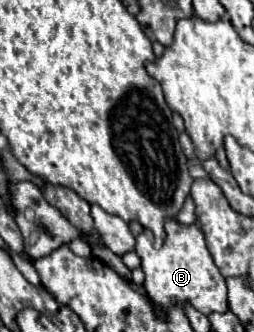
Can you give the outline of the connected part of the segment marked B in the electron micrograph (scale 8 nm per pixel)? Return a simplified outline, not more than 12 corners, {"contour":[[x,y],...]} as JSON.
{"contour":[[196,225],[136,237],[148,297],[228,311],[226,281]]}

